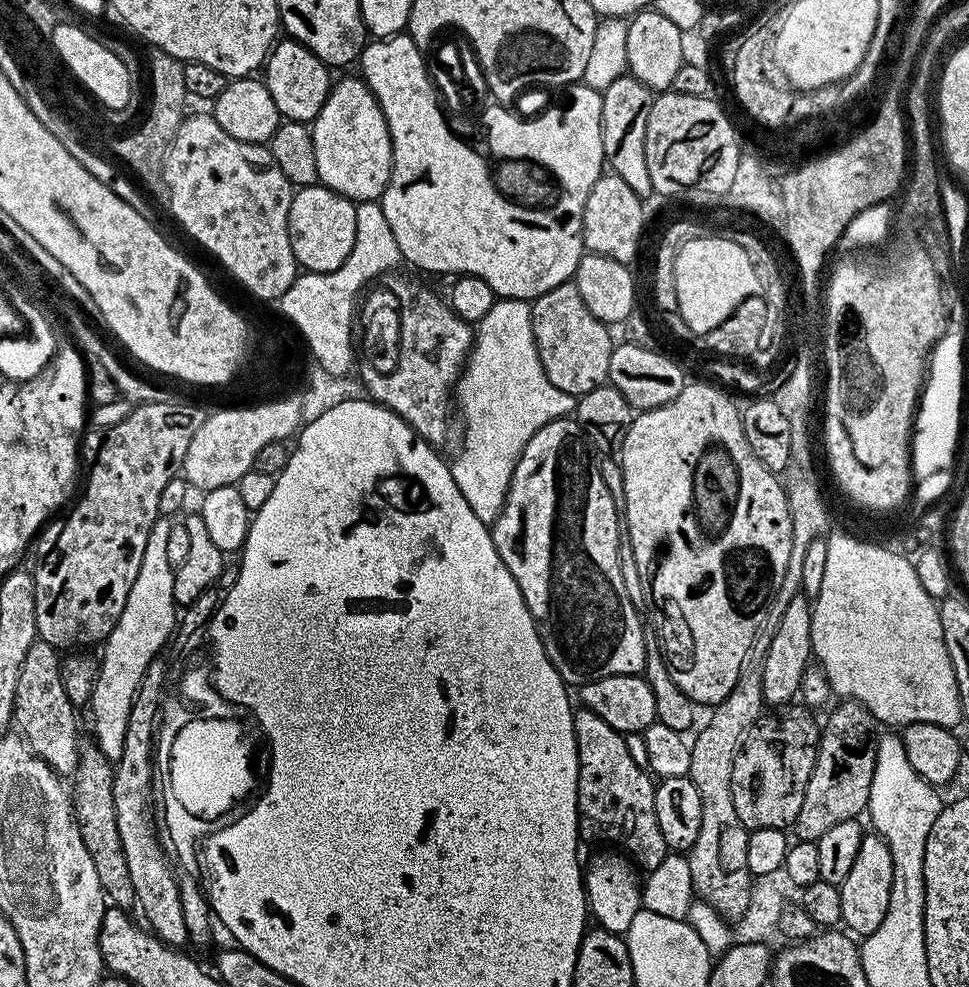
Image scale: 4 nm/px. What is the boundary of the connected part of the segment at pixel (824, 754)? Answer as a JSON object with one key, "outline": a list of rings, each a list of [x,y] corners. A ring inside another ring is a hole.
{"outline":[[[854,699],[838,703],[826,722],[823,721],[813,772],[803,788],[802,802],[792,825],[795,837],[802,841],[817,842],[831,826],[857,819],[868,806],[876,761],[876,721],[870,711]]]}

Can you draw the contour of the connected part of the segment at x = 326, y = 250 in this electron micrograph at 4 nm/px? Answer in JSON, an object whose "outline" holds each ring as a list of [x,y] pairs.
{"outline":[[[304,186],[292,197],[290,246],[304,272],[338,270],[350,254],[356,237],[356,204],[323,186]]]}

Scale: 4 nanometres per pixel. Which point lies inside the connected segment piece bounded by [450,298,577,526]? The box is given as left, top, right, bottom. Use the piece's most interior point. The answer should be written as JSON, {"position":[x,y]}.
{"position":[504,395]}

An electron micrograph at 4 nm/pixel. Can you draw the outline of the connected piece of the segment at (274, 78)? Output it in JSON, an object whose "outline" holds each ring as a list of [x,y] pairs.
{"outline":[[[291,38],[281,39],[273,47],[262,68],[262,79],[268,85],[270,98],[274,98],[274,106],[278,106],[281,117],[306,125],[311,125],[312,121],[318,118],[326,102],[334,83],[334,76],[331,74],[333,75],[329,65],[321,62],[306,45]]]}

